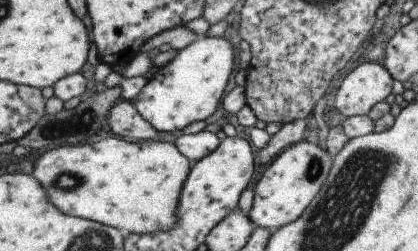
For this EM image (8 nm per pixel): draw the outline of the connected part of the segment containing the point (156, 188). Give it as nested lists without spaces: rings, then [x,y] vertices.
[[[107,137],[87,145],[65,145],[46,151],[33,175],[51,193],[59,211],[120,229],[126,235],[155,235],[179,223],[179,203],[193,162],[165,141],[132,143]]]

